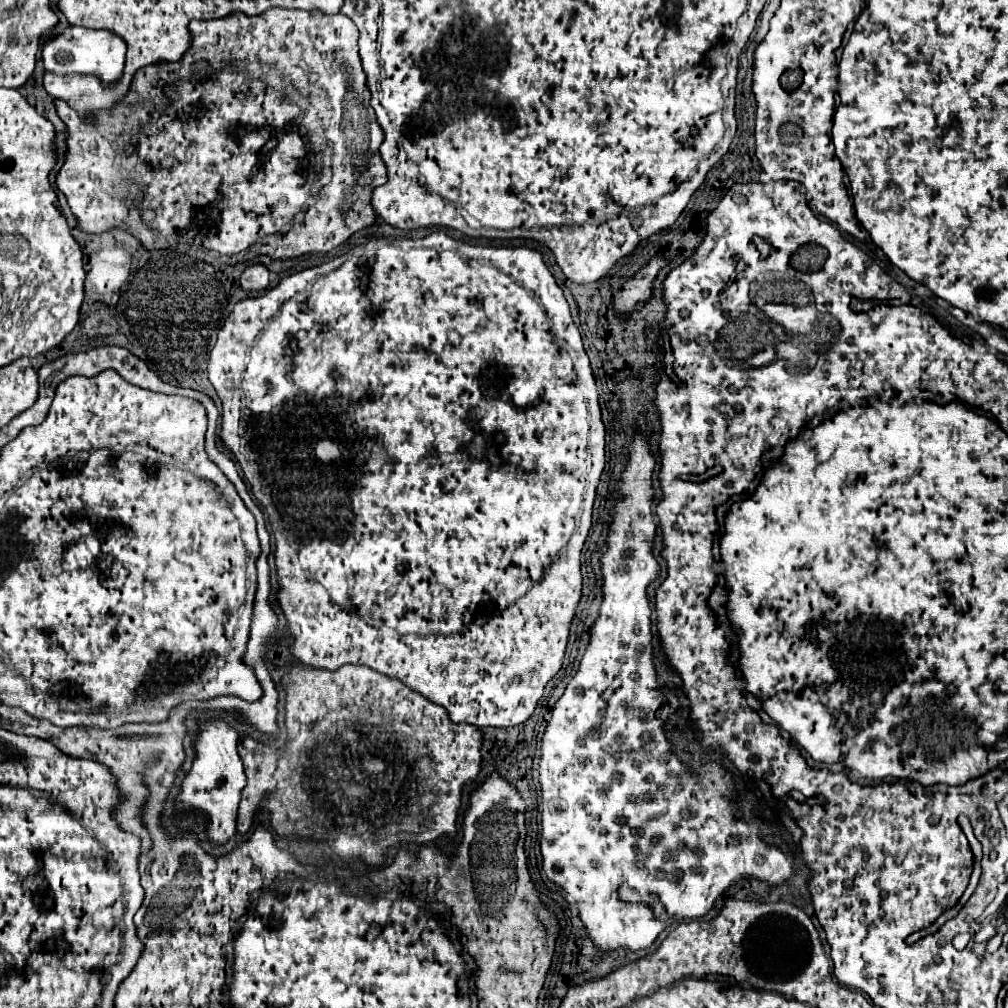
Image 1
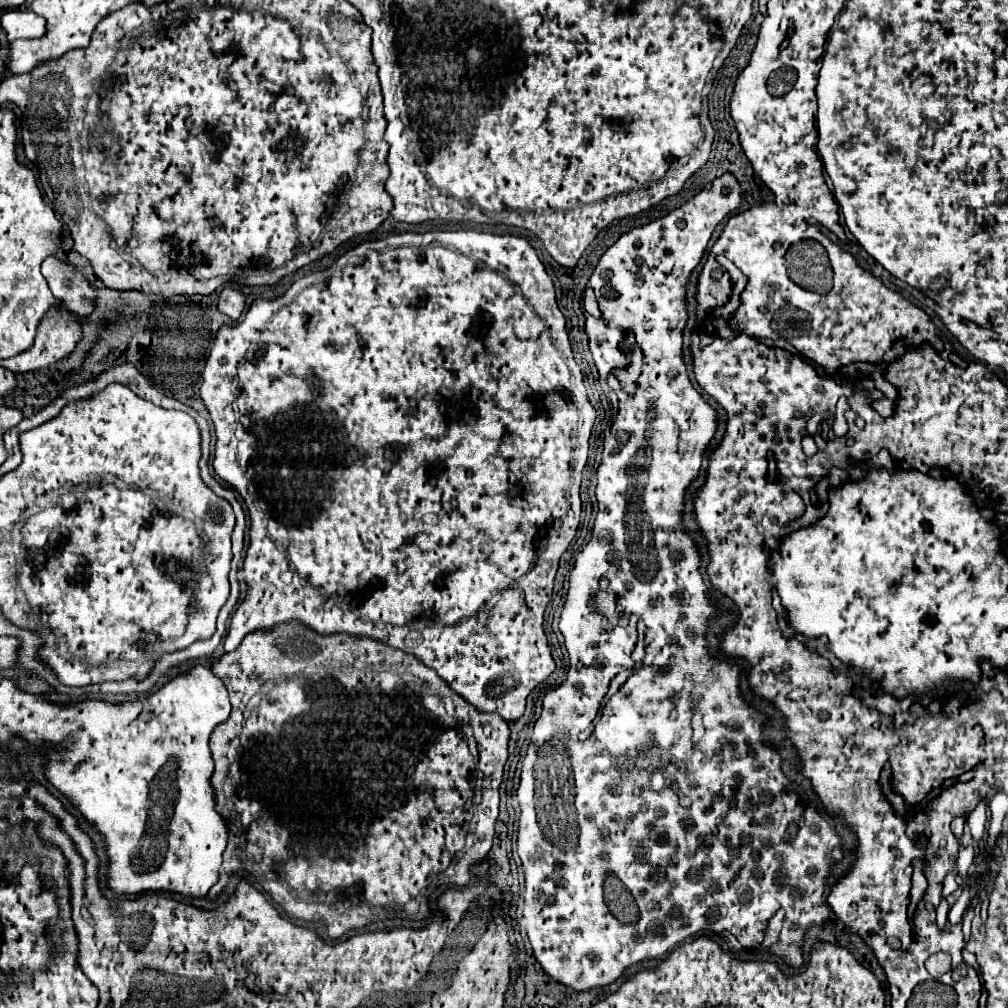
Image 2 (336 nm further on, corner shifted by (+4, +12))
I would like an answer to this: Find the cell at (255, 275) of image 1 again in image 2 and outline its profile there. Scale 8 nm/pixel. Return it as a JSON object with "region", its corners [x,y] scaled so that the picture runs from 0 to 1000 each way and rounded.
{"region":[[[224,285],[220,287],[218,291],[218,297],[216,297],[216,307],[226,313],[228,316],[236,316],[242,309],[242,291],[238,287],[230,287],[230,285]]]}

